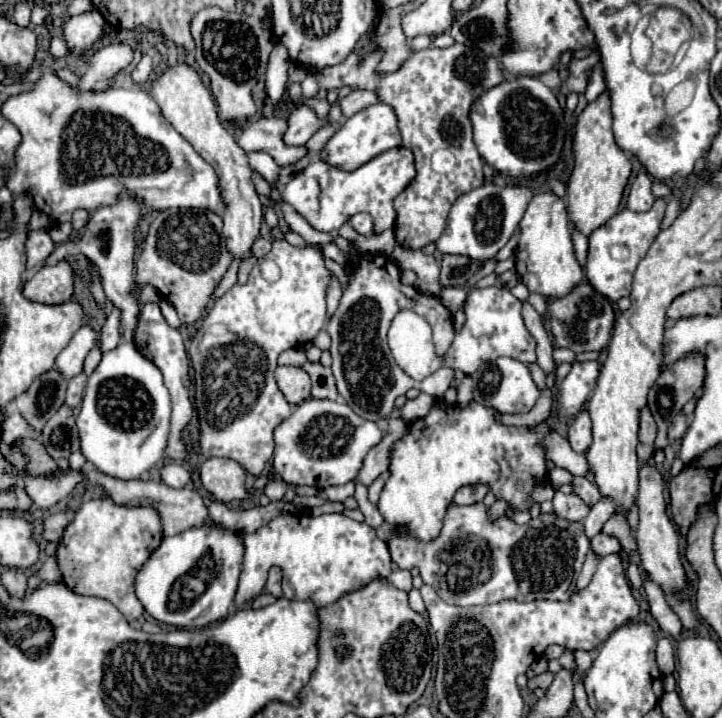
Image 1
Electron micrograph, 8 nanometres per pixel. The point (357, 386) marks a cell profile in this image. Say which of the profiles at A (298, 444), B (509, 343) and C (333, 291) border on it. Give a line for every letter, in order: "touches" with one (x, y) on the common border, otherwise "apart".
A: touches (358, 414)
B: touches (450, 342)
C: touches (337, 305)

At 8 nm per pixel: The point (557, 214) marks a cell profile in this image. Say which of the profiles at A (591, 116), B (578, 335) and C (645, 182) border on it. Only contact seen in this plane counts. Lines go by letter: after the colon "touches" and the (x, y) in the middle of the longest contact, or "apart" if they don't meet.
A: touches (566, 210)
B: touches (566, 294)
C: apart

